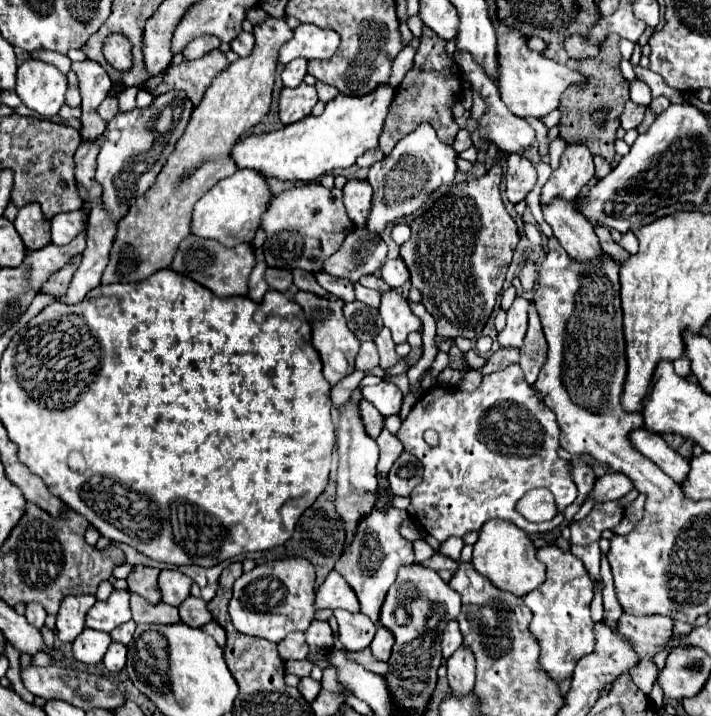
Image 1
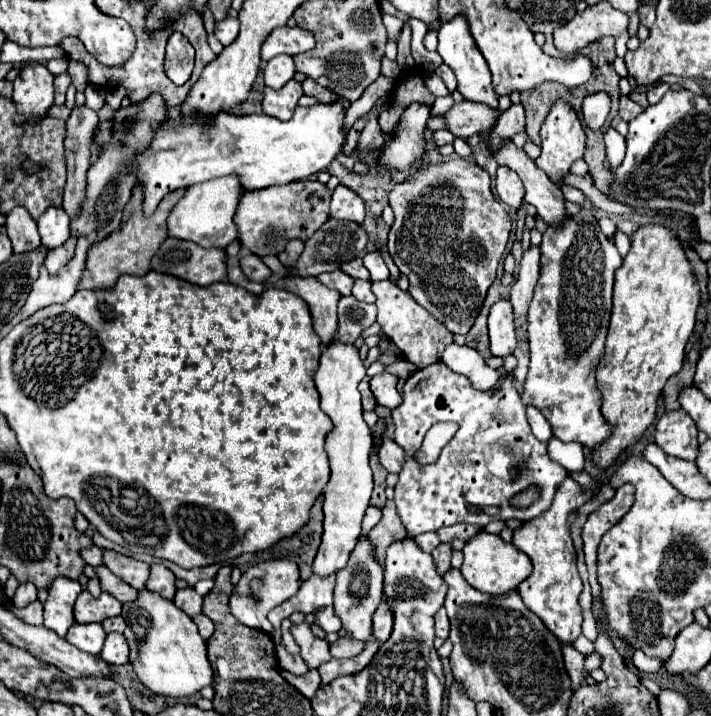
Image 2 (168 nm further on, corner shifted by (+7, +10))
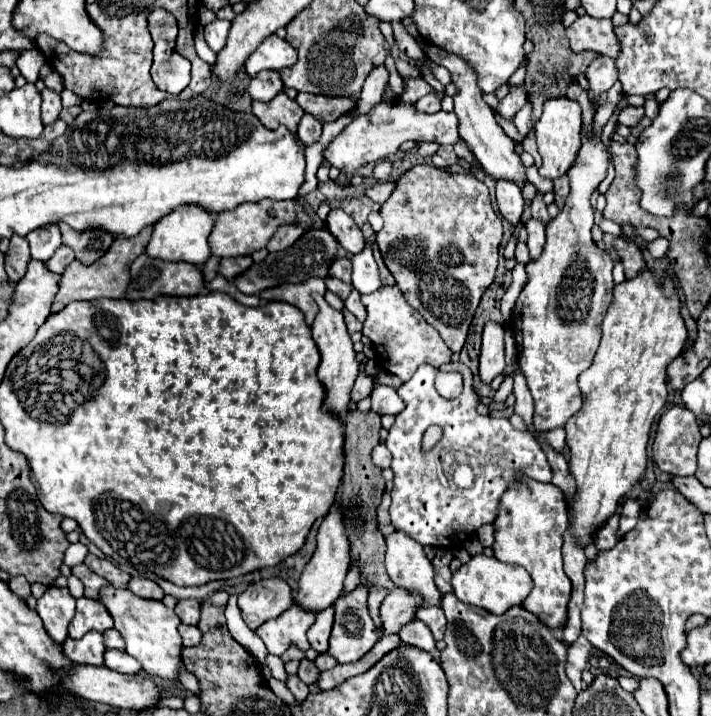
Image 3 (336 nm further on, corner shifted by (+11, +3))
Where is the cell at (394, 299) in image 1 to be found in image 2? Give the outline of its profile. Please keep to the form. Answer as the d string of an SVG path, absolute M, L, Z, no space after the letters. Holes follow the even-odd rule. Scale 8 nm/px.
M391 280L373 282L373 294L377 296L377 322L383 328L383 334L395 342L395 346L403 352L403 356L413 362L417 368L429 366L441 360L441 352L447 344L453 342L453 334L445 330L445 326L435 320L423 306L419 306L409 292L403 292Z

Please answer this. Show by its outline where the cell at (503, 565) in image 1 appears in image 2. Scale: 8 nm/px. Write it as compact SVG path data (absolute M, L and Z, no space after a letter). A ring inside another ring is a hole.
M479 530L471 540L467 540L463 554L465 560L461 566L461 574L473 588L479 588L481 592L487 594L495 594L495 596L507 594L515 590L533 572L531 558L525 552L517 550L511 542L505 542L499 534L491 534L487 530Z

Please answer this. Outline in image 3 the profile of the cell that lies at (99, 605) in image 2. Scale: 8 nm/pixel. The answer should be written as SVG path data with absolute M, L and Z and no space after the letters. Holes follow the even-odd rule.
M77 599L77 613L69 623L69 639L81 639L87 631L105 633L107 629L113 629L113 619L105 607L95 599Z

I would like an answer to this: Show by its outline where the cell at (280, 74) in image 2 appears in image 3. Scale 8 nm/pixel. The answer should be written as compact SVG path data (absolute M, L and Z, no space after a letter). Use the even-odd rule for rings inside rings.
M261 71L261 73L257 73L251 79L247 91L249 91L251 99L271 101L277 93L283 91L283 83L281 83L279 73L275 73L275 71Z

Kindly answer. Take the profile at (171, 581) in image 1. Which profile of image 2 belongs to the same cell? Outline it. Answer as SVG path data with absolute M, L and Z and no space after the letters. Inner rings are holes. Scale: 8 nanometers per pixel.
M153 564L151 566L151 576L149 576L145 588L149 592L157 592L159 596L171 600L173 594L177 592L177 588L175 588L175 574L169 568L165 568L163 564Z

